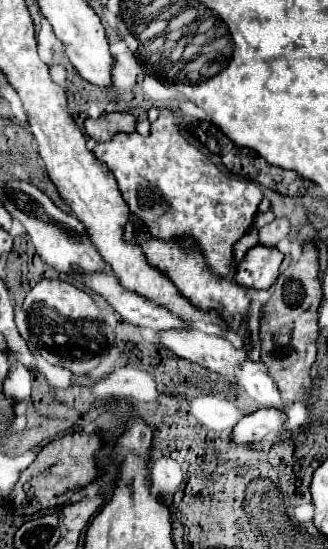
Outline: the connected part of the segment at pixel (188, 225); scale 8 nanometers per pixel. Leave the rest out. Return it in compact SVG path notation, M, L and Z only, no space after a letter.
M161 109L147 137L139 133L117 133L111 141L99 143L93 153L99 161L105 161L129 209L145 219L153 235L159 239L193 235L211 269L221 275L231 273L233 245L253 223L257 205L263 199L257 185L221 173L199 149L187 143L167 109Z

